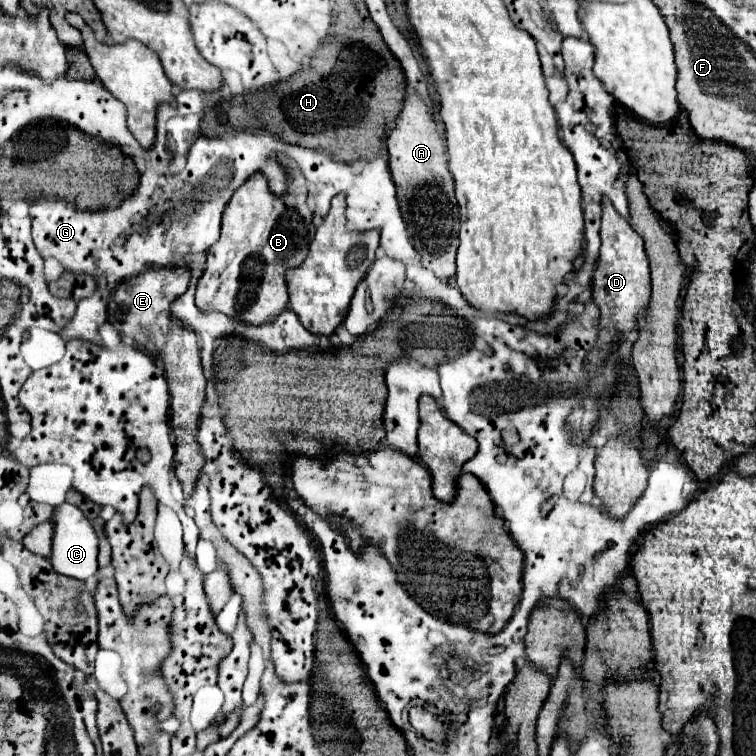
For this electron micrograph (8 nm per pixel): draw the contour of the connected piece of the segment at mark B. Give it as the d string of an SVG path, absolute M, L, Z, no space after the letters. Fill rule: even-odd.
M283 154L279 160L287 166L285 194L273 194L263 172L255 172L229 200L221 220L221 236L207 250L207 268L197 284L195 302L199 310L217 310L247 324L263 324L263 320L277 316L287 306L285 272L305 260L315 226L313 212L305 206L305 176L289 156Z

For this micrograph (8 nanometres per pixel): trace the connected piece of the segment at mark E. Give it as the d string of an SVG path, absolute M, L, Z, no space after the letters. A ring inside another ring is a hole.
M147 268L145 272L123 280L111 294L109 302L109 322L117 326L123 338L129 342L143 346L157 362L163 364L169 396L171 396L171 424L175 434L175 474L183 484L185 494L193 492L195 480L205 464L201 446L195 440L195 432L199 426L201 404L205 400L205 376L201 366L201 350L197 344L197 334L173 318L171 304L187 290L191 282L189 270L179 268Z

